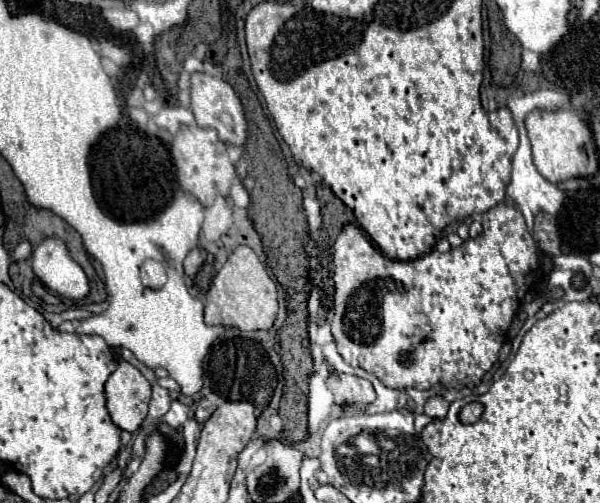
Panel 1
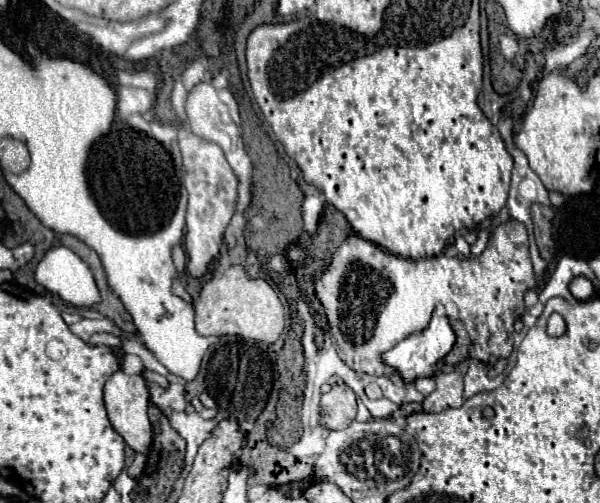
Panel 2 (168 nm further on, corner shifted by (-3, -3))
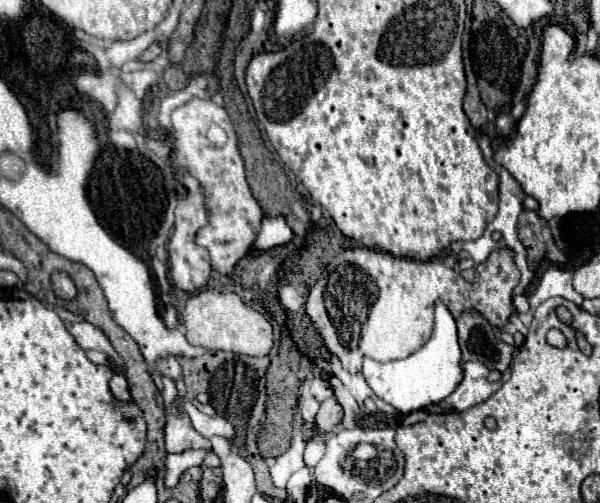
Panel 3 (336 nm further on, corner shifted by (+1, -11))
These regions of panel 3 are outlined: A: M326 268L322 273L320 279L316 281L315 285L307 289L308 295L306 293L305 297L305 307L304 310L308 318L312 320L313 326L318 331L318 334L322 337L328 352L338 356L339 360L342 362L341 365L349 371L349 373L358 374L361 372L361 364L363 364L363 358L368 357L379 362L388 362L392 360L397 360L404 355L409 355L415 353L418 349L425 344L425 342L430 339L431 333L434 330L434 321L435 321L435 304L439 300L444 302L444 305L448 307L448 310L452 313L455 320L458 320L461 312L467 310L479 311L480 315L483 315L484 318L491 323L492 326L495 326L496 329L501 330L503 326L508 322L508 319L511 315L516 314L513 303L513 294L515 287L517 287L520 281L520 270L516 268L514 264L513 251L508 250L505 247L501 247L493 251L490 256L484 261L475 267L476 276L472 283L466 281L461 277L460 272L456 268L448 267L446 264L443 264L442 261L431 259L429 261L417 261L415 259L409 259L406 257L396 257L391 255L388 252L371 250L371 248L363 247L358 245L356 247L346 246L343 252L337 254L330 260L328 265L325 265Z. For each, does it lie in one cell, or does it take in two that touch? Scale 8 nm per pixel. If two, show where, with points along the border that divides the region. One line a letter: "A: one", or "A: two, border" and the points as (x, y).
A: one

